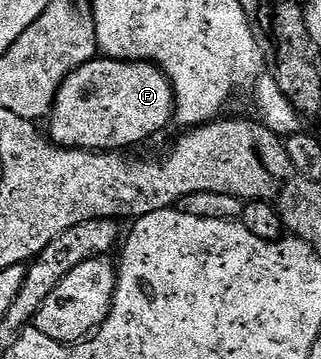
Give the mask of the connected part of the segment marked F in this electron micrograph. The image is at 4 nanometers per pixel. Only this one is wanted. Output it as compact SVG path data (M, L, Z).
M97 56L66 76L56 93L46 130L51 141L69 150L124 152L127 146L162 133L168 121L173 121L175 108L172 81L159 66Z

